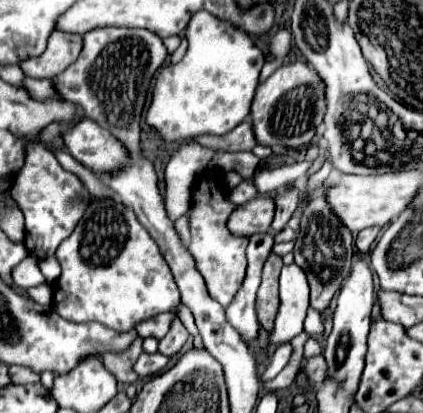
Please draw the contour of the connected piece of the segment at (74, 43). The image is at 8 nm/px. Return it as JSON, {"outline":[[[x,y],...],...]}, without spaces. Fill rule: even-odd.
{"outline":[[[53,31],[49,35],[45,53],[41,53],[41,57],[31,57],[29,61],[21,61],[19,67],[27,77],[53,79],[79,57],[81,45],[83,45],[81,35]]]}

